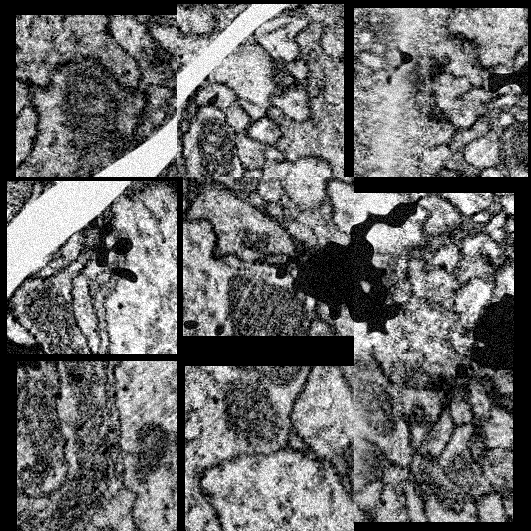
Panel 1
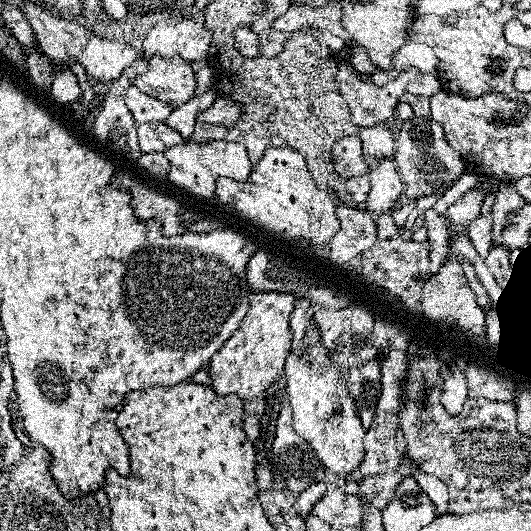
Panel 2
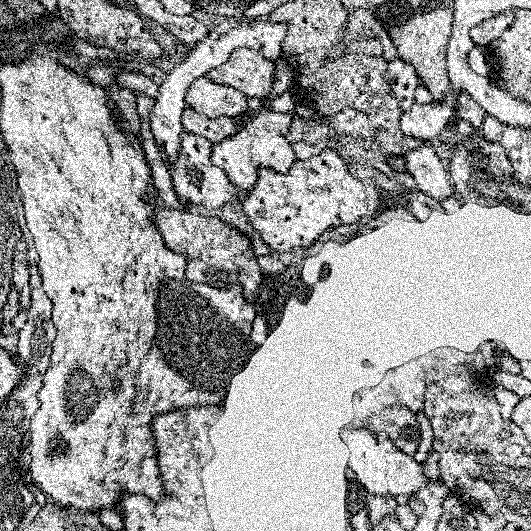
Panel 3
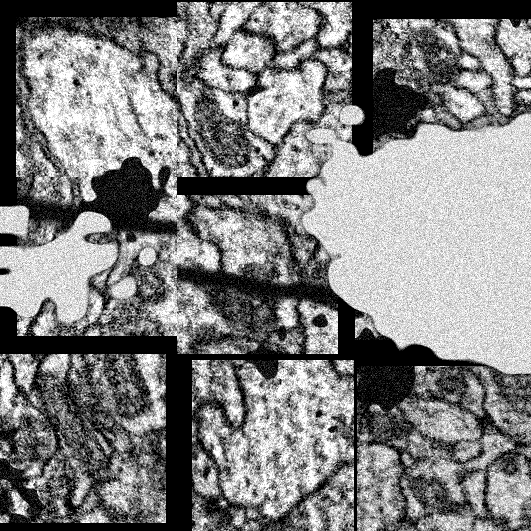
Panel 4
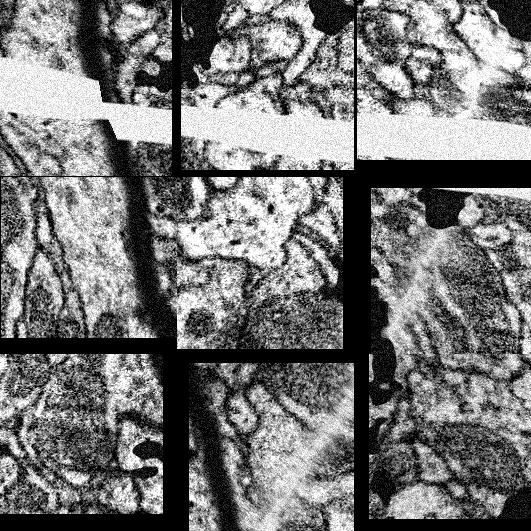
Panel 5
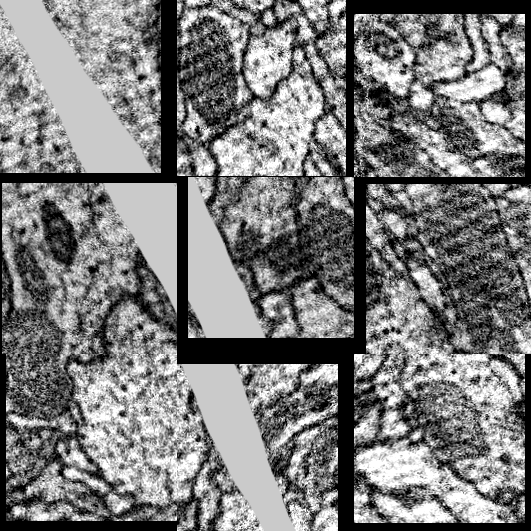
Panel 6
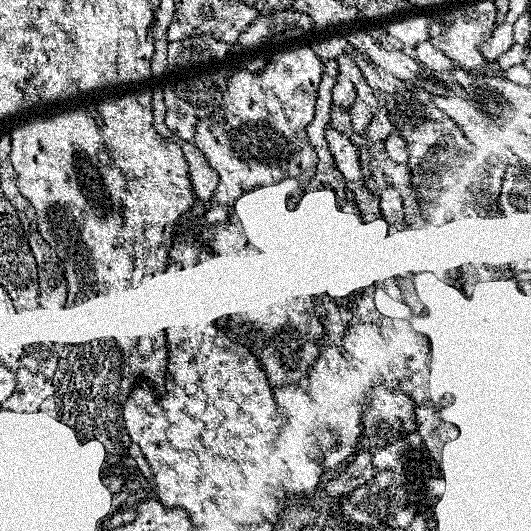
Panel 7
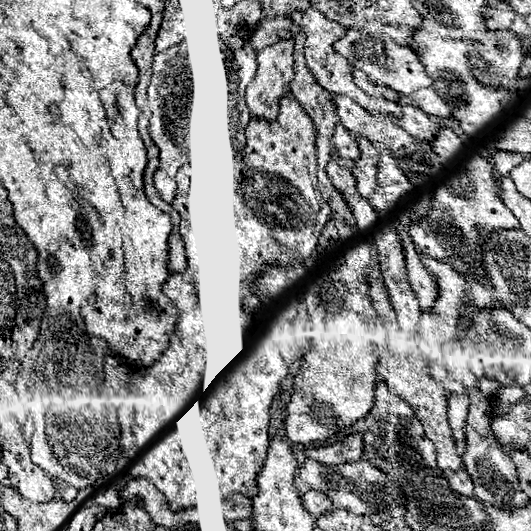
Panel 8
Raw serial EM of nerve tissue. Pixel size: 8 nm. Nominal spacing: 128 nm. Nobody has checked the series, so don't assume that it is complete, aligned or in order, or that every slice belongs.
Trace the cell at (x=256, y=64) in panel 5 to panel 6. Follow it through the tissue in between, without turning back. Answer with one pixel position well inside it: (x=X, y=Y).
(x=314, y=0)

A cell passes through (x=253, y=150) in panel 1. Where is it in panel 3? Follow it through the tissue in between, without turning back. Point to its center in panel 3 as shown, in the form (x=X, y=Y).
(x=215, y=130)

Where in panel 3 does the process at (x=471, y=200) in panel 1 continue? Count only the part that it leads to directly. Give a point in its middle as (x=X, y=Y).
(x=429, y=172)

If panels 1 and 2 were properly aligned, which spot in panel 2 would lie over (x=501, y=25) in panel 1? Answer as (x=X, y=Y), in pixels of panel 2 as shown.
(x=388, y=11)

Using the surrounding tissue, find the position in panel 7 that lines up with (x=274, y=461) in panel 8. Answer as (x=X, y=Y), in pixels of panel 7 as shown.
(x=287, y=484)

